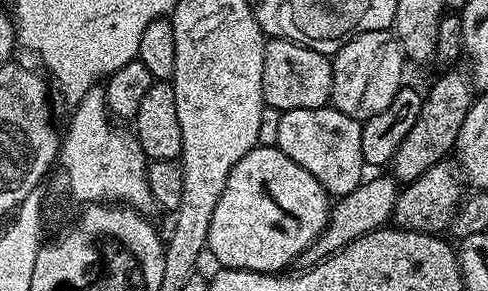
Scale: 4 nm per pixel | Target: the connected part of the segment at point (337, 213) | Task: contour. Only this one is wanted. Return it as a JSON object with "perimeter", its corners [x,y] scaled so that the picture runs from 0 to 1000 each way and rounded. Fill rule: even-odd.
{"perimeter":[[[791,598],[791,605],[766,605],[760,619],[758,608],[744,615],[742,632],[730,639],[730,653],[721,653],[721,667],[691,677],[676,718],[676,749],[668,759],[668,784],[619,869],[617,904],[623,900],[621,911],[627,914],[654,907],[680,869],[695,866],[705,845],[730,832],[730,818],[785,780],[807,739],[818,656],[818,622],[809,619],[805,601]]]}

